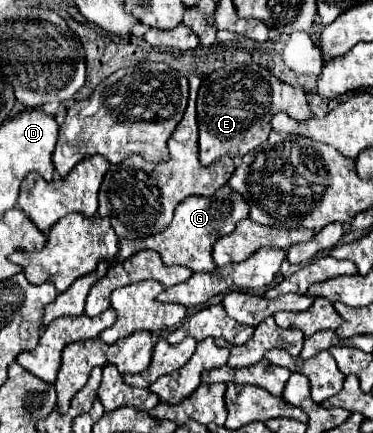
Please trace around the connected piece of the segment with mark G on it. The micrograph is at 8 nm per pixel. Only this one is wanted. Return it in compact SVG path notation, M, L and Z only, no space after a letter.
M223 186L221 190L217 190L211 198L189 196L177 206L173 224L169 224L169 228L165 228L165 232L159 232L157 236L149 236L149 238L137 238L137 240L123 238L117 258L123 262L129 256L133 256L135 252L151 248L161 254L161 260L167 266L181 264L181 266L191 268L193 272L213 272L215 262L213 262L211 252L213 252L215 240L221 236L229 236L235 230L237 222L247 216L249 216L249 204L243 200L243 196L239 192L231 190L229 186Z

